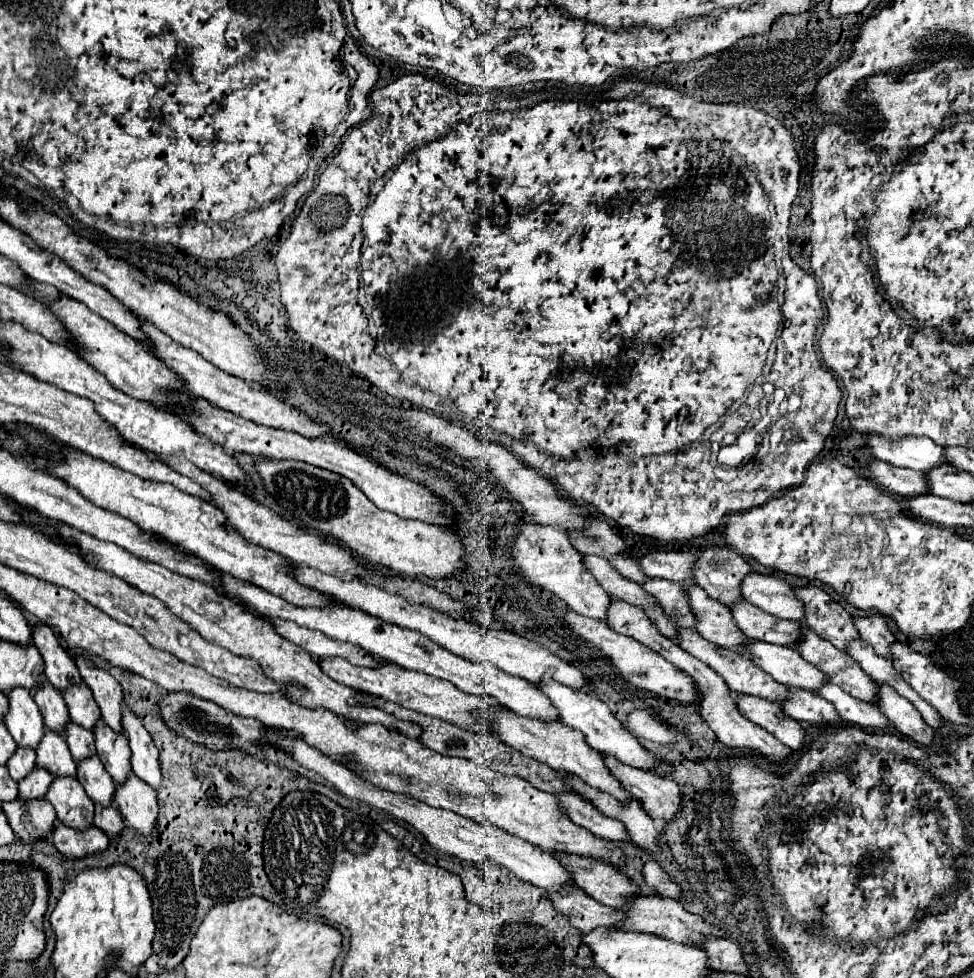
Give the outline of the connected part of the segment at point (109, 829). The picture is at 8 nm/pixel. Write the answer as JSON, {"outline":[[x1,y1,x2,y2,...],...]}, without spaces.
{"outline":[[95,804,95,822,93,822,97,828,101,828,103,832,107,832,109,838,115,838,115,836,121,836,125,824,123,824,123,818,119,814,119,810,115,806,101,806,101,804]]}

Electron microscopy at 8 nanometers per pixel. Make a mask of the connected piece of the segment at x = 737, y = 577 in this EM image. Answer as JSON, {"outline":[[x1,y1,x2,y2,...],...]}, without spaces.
{"outline":[[707,548,701,550,695,562,695,582,707,590,711,598,721,604,731,604,741,600,739,582,743,580,745,572,749,574,749,564,731,548]]}

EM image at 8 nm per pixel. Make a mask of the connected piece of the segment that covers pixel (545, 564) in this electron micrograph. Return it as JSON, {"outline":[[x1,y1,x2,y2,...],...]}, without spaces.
{"outline":[[525,524,521,534,515,538,515,544,511,548,511,558,519,566,523,580,531,582,533,586,553,592,571,610,583,616,605,620,605,612,611,598,599,584,595,584,595,578,583,568,581,554,571,546,567,536,559,528,541,526,541,524]]}

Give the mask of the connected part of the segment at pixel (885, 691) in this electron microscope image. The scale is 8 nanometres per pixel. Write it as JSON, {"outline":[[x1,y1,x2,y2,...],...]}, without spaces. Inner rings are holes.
{"outline":[[877,684,877,708,881,714,905,736,919,742,921,746,929,746,933,740,933,728,925,724,919,710,901,694,897,694,887,684]]}

